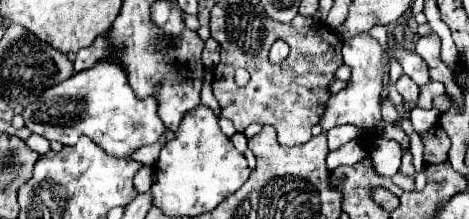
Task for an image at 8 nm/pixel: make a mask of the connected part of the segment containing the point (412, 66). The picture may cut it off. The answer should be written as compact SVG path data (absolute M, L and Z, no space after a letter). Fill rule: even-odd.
M388 49L388 59L392 59L392 57L400 61L404 73L410 79L414 79L416 85L426 85L426 83L432 81L430 79L430 69L428 69L426 61L420 55L404 51L404 49Z

